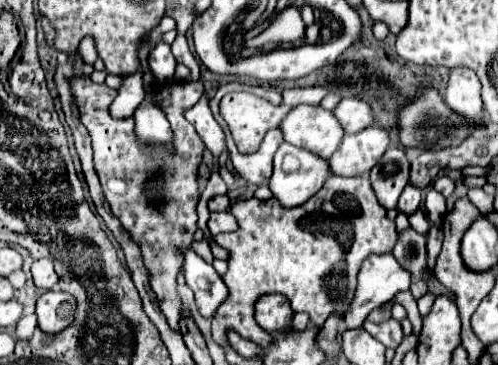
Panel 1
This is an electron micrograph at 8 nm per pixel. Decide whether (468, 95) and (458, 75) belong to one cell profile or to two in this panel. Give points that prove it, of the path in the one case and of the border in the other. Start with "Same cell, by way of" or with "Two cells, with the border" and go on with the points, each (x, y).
Same cell, by way of (464, 85)

